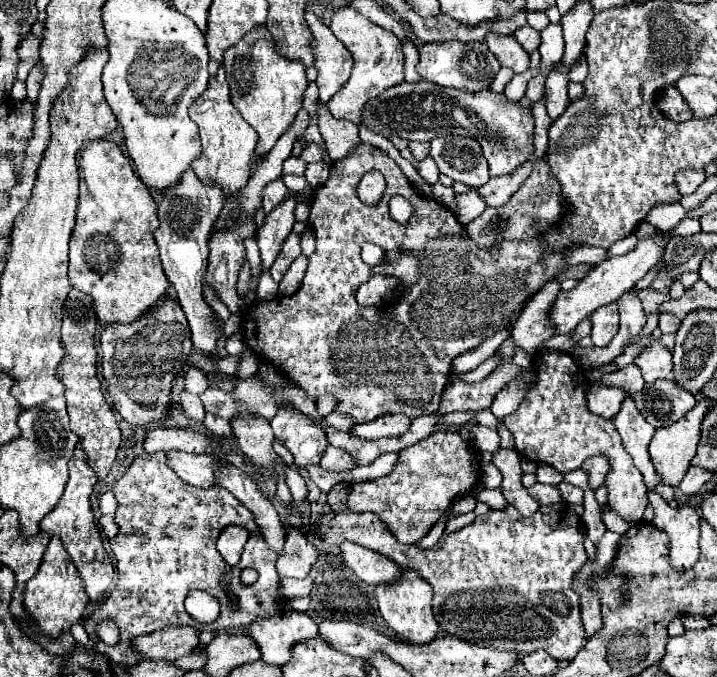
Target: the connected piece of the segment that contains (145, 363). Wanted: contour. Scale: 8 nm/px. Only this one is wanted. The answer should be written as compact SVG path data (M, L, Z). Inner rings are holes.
M163 296L137 322L109 324L101 334L101 366L115 410L131 424L147 424L167 416L171 382L193 350L187 318L173 296Z

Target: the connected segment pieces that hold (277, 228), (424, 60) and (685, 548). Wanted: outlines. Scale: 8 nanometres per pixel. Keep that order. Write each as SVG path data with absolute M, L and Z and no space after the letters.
M311 192L291 194L271 214L267 214L263 228L257 232L259 250L261 250L261 270L271 268L271 264L275 262L279 254L279 246L291 234L291 228L295 224L295 208L297 204L301 204L301 200L311 204L313 194Z
M429 42L419 46L419 62L417 72L423 80L429 80L439 86L453 86L467 92L487 90L493 82L495 74L499 72L499 60L489 52L485 42Z
M649 492L655 508L655 526L669 536L669 564L675 570L689 570L699 558L699 516L689 506L671 508L659 494Z

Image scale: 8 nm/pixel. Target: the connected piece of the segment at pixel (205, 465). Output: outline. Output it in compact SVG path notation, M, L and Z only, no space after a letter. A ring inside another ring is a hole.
M181 450L165 452L169 468L187 484L209 488L215 484L213 468L217 466L207 454L189 454Z

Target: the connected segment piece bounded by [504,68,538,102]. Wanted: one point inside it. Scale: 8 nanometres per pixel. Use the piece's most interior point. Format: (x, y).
(515, 90)

